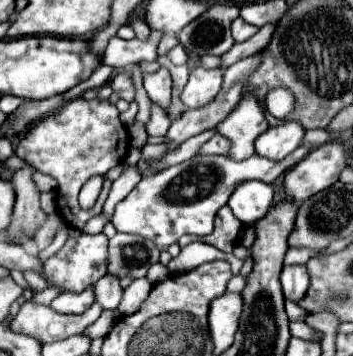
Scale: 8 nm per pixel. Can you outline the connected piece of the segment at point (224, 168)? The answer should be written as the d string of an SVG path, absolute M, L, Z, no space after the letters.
M297 147L281 161L269 161L253 155L245 161L233 161L225 155L197 155L185 163L167 167L151 177L143 177L137 187L117 205L111 223L121 233L143 235L151 239L159 251L165 251L171 243L177 243L181 235L207 235L213 231L213 219L217 211L227 205L227 199L235 187L243 181L257 179L263 183L273 183L289 167L297 165L309 153L307 147Z

